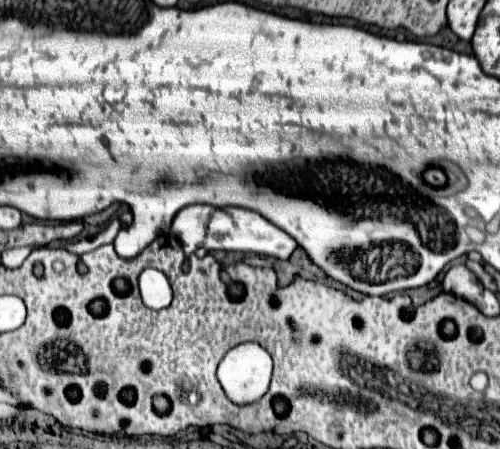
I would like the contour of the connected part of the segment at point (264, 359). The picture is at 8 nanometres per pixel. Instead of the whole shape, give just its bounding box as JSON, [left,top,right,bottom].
[216,342,272,404]

